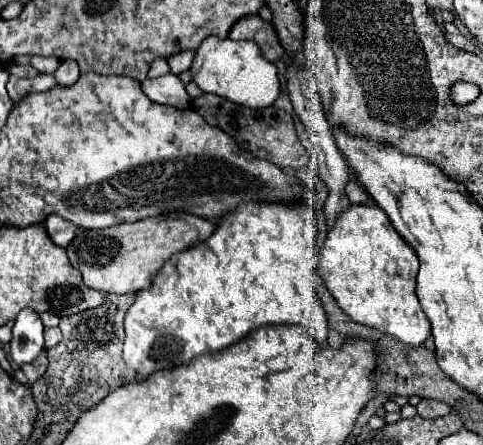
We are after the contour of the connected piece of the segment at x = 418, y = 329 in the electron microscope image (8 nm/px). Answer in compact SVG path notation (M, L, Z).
M357 204L339 214L319 254L319 274L343 312L351 320L383 334L389 332L399 342L413 348L421 346L431 336L429 320L415 294L417 272L417 254L379 206Z

